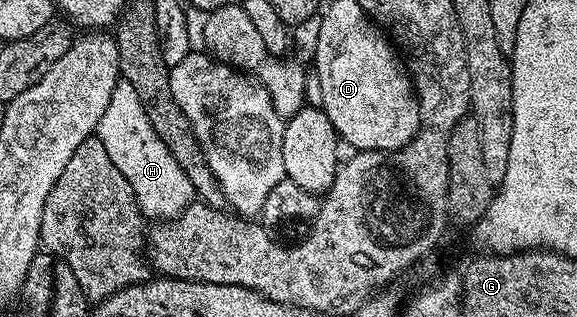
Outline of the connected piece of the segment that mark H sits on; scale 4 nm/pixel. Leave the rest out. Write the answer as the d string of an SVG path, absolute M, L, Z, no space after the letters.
M121 78L115 84L113 98L109 98L105 114L101 114L97 140L105 146L105 150L109 150L117 170L129 178L129 186L133 186L144 217L184 212L196 199L195 188L179 163L178 155L160 138L159 128L153 123L146 105L129 81Z

